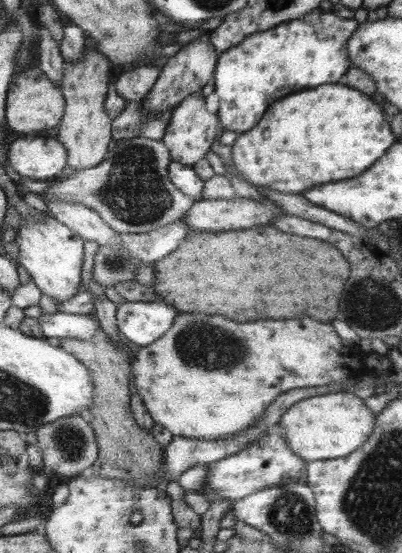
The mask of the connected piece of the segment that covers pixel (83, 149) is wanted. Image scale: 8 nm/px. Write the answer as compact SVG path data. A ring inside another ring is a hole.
M84 48L84 54L76 64L68 64L64 60L60 87L65 95L66 106L58 126L57 139L68 148L68 163L78 171L100 165L115 142L112 133L113 119L104 106L111 71L109 59L96 49Z

